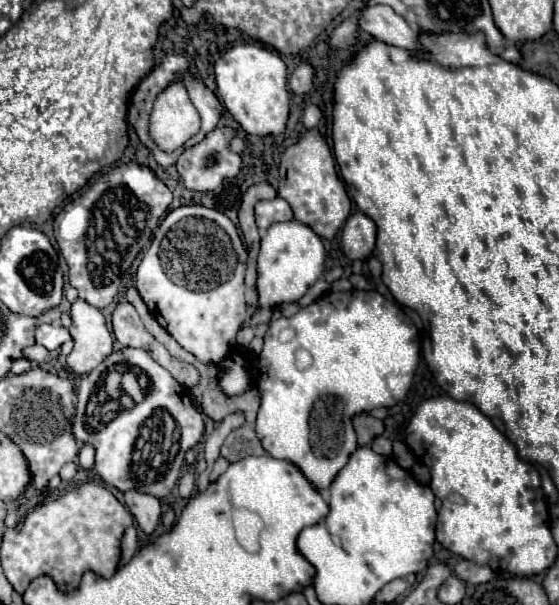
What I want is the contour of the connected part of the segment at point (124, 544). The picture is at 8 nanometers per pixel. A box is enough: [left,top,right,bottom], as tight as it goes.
[117,526,137,568]

